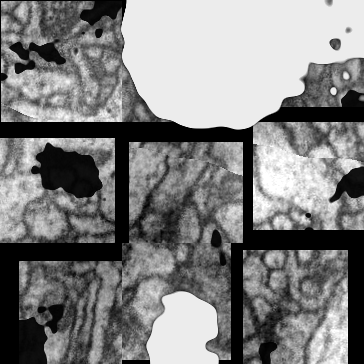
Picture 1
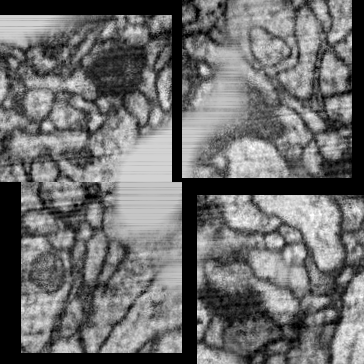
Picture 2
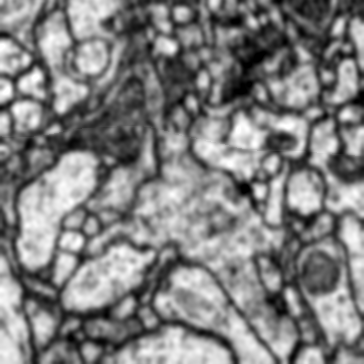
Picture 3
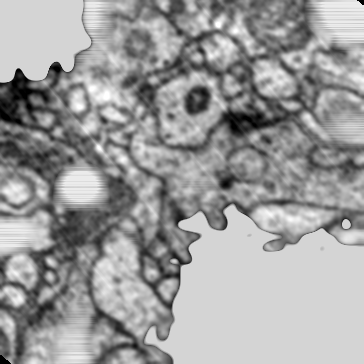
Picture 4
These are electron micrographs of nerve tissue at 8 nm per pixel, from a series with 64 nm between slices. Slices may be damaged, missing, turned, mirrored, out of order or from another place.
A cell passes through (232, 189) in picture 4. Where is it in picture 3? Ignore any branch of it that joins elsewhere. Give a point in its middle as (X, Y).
(175, 210)

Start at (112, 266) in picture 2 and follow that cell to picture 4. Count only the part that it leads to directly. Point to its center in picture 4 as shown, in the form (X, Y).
(325, 158)

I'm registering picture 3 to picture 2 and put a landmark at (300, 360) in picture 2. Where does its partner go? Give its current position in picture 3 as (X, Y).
(66, 349)

